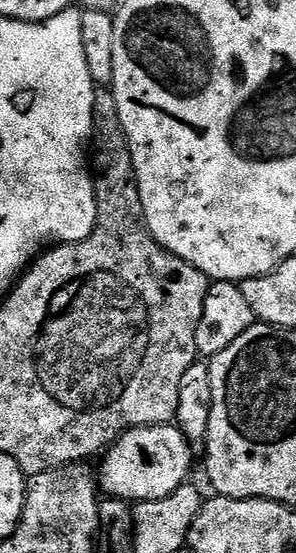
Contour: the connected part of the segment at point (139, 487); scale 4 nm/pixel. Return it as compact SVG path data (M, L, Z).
M176 424L148 425L142 429L129 429L118 441L114 441L105 450L100 458L99 465L99 489L102 494L110 497L118 497L121 501L140 503L143 501L154 501L169 497L180 485L186 484L189 468L193 465L194 450L189 440L181 434Z

